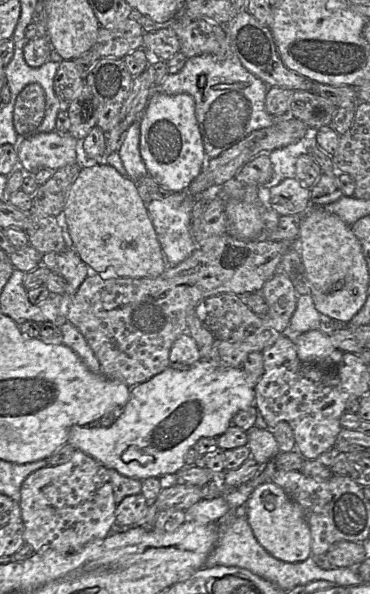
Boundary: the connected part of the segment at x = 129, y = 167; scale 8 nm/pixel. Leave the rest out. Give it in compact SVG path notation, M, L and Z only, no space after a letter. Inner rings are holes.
M141 116L128 128L126 137L119 152L113 152L106 157L106 164L114 167L123 177L129 177L135 183L138 193L145 204L149 204L149 191L147 191L141 178L149 175L140 154L140 122Z

